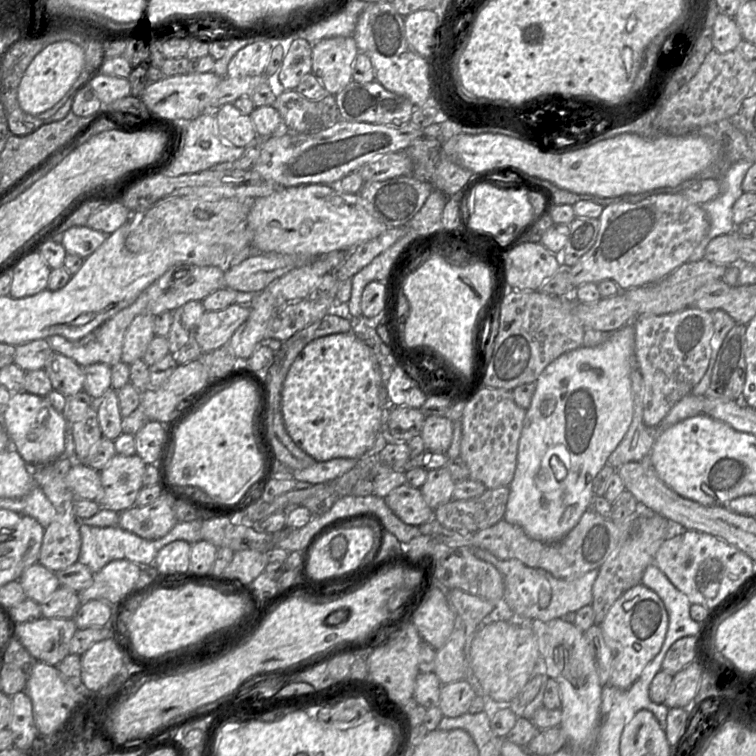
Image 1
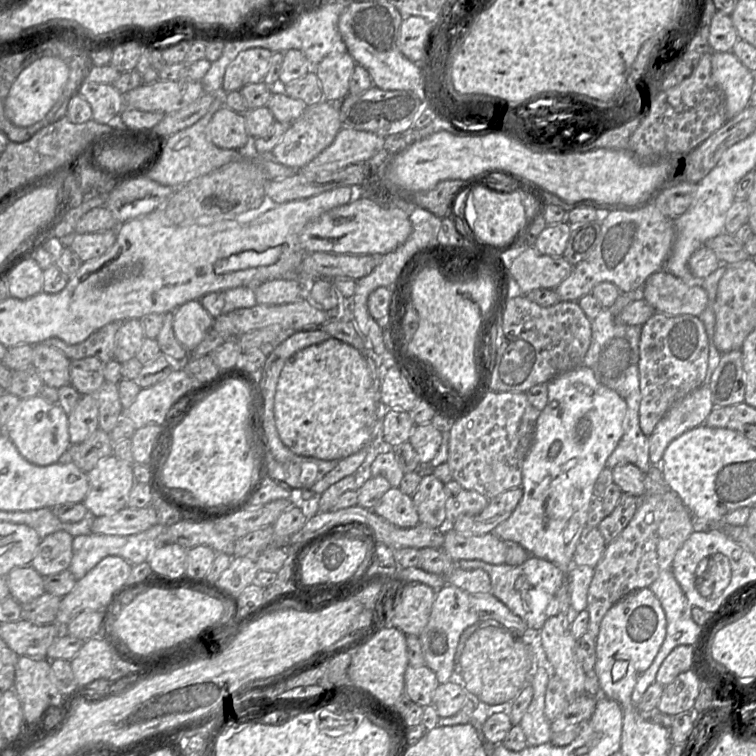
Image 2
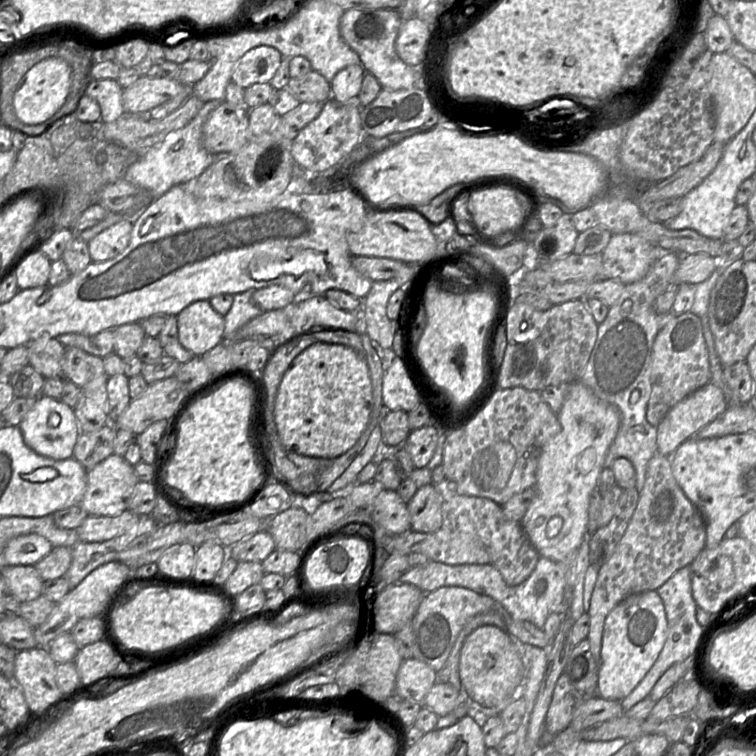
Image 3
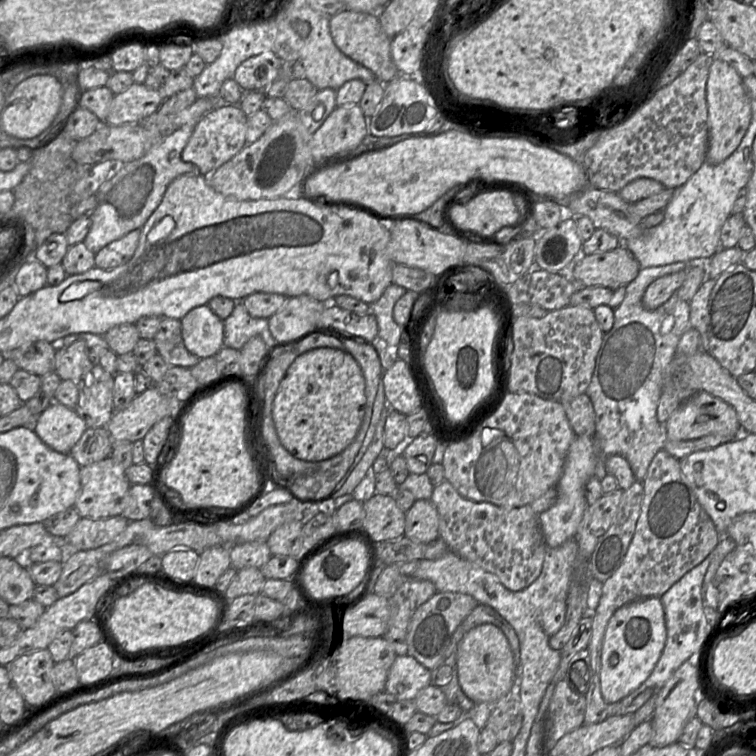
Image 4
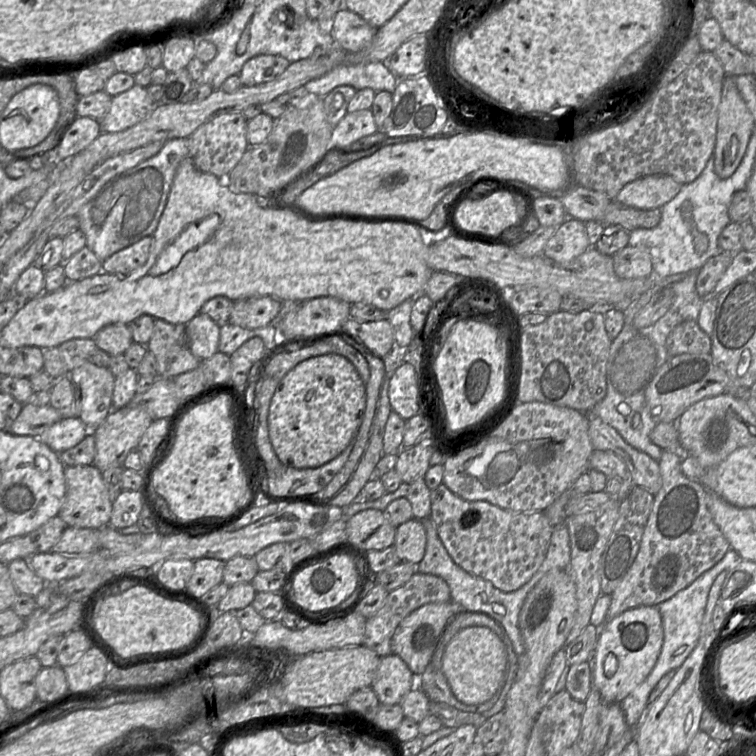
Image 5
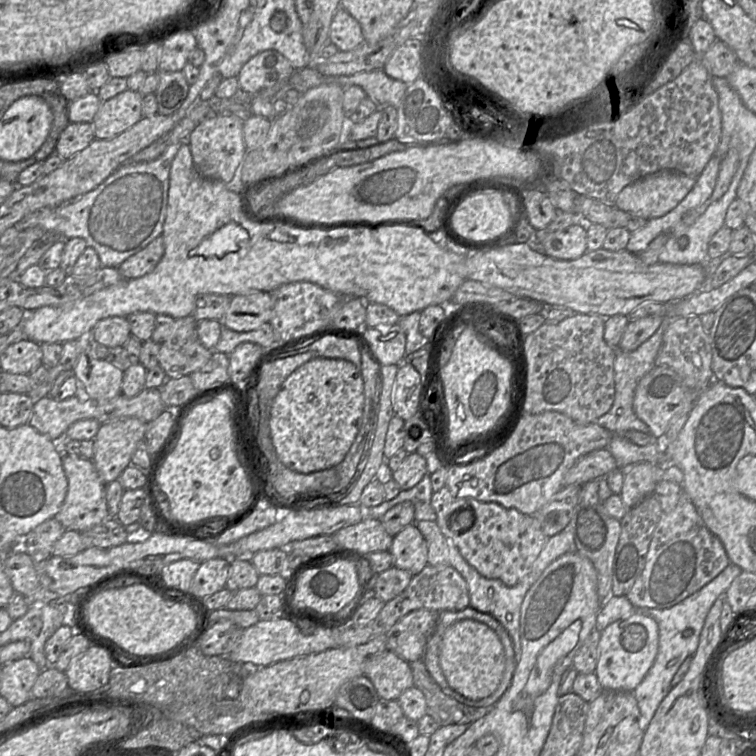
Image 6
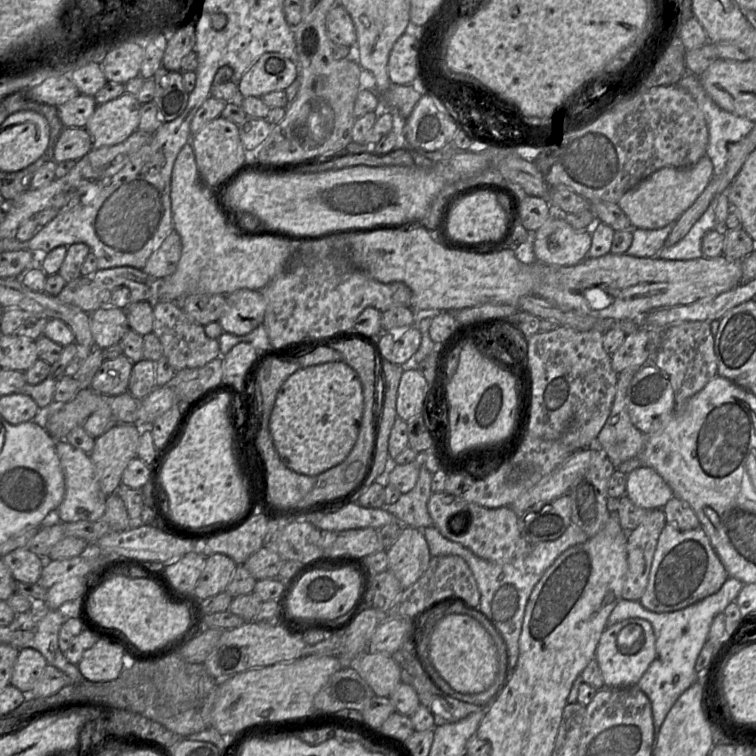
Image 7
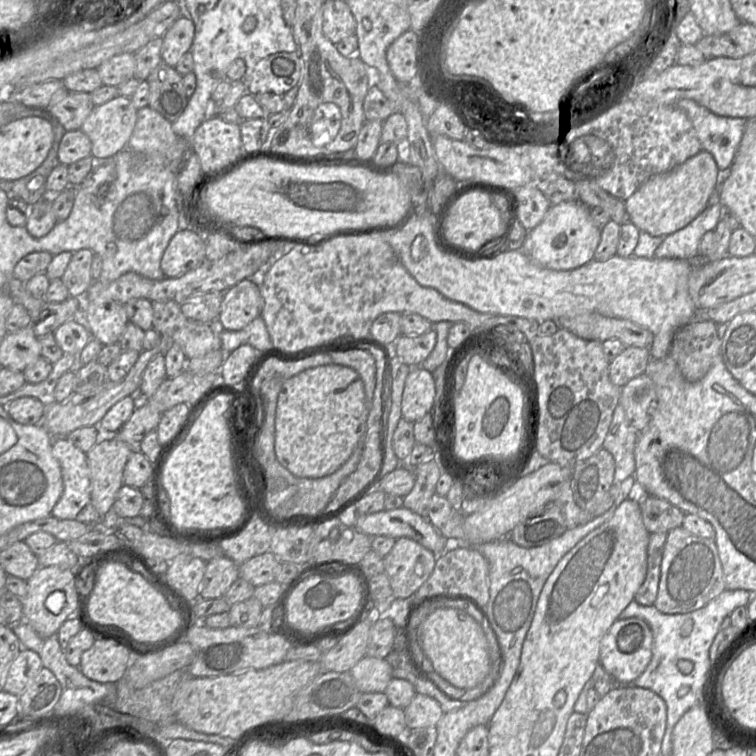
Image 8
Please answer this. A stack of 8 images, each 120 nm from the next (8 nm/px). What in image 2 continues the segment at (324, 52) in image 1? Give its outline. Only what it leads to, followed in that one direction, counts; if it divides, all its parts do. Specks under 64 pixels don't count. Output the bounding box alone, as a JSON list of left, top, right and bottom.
[312,52,355,102]

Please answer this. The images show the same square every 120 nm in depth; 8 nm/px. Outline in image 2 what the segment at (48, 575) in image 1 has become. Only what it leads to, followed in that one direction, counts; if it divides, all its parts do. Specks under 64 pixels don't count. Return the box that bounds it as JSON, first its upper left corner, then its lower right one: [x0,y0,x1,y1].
[6,565,45,604]

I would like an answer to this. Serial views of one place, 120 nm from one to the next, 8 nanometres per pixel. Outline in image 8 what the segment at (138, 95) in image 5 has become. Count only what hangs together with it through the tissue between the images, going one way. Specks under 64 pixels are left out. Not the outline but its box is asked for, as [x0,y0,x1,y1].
[81,95,137,162]

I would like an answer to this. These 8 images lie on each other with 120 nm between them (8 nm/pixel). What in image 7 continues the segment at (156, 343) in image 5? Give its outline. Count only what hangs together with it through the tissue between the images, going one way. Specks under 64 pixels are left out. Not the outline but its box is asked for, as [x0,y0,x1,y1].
[153,302,221,372]

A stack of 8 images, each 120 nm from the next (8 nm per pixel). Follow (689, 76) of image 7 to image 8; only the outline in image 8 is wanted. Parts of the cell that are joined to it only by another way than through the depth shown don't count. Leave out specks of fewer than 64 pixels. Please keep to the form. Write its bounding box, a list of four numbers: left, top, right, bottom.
[675,99,746,173]

